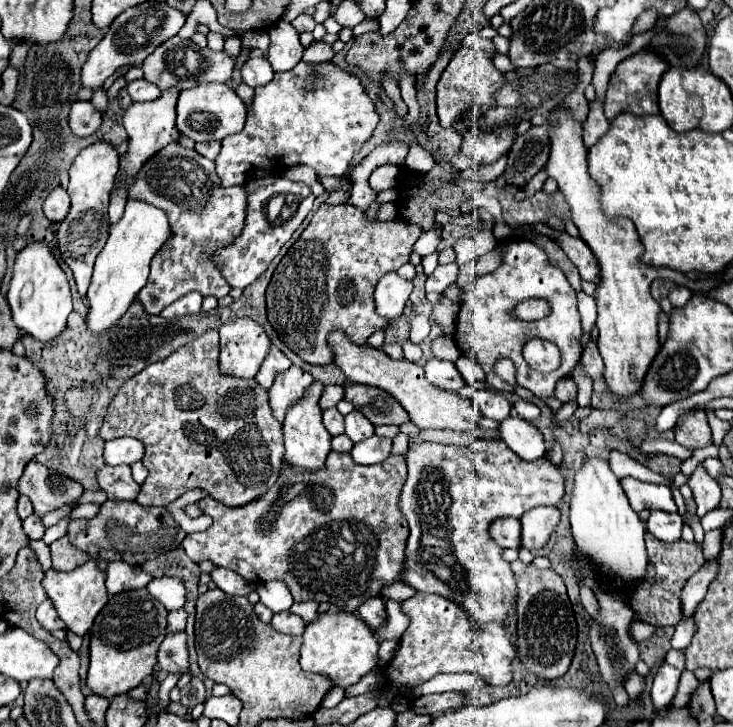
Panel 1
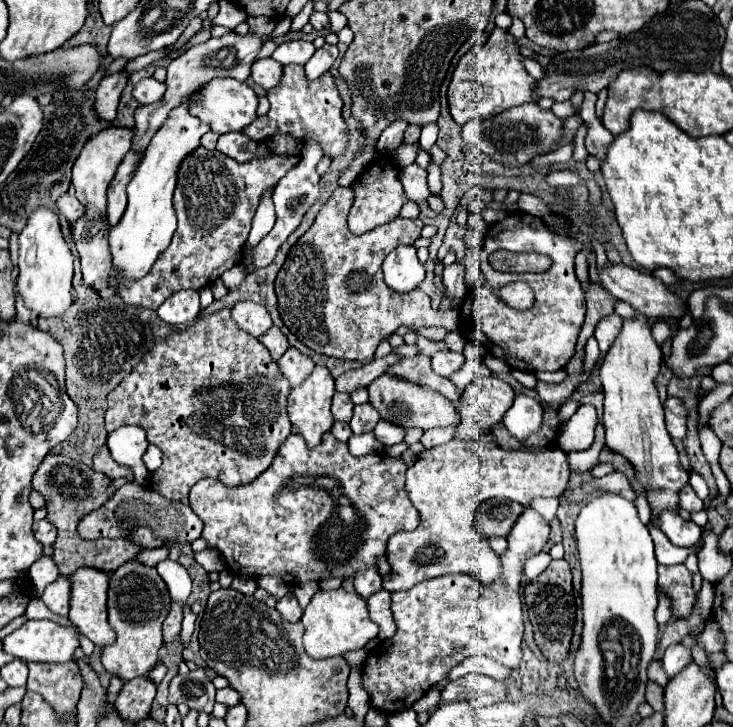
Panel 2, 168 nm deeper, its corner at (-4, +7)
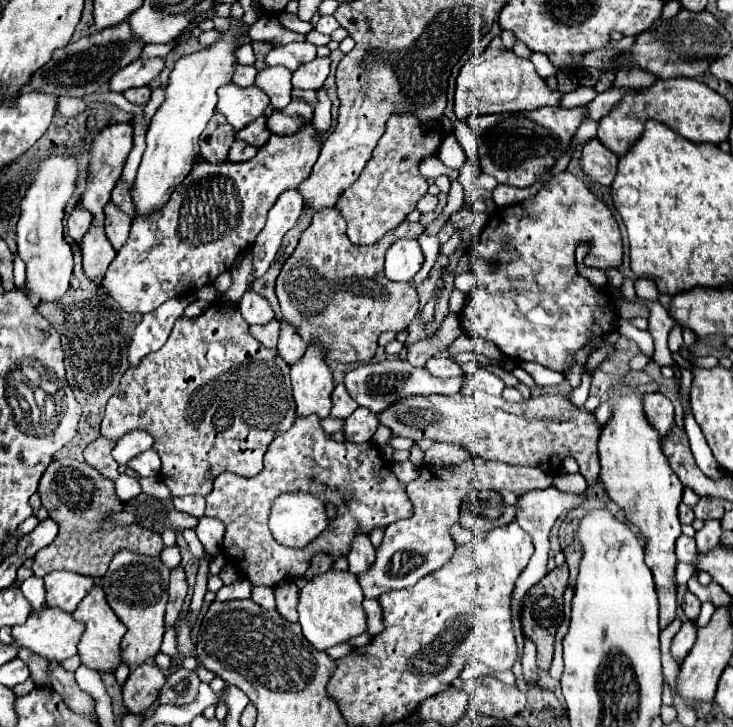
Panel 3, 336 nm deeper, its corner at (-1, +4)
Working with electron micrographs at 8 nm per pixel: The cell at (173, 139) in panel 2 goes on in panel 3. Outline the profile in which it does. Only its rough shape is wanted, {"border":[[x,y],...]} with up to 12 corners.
{"border":[[243,19],[183,55],[151,119],[137,215],[169,201],[231,83]]}

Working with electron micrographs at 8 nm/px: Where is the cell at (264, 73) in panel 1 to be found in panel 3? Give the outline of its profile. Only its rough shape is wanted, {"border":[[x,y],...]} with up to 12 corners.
{"border":[[267,67],[257,87],[281,111],[291,99],[291,71]]}

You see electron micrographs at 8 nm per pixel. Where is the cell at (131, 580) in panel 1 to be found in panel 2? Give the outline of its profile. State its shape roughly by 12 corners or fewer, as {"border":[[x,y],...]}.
{"border":[[168,548],[142,550],[134,556],[144,566],[156,566],[168,556]]}

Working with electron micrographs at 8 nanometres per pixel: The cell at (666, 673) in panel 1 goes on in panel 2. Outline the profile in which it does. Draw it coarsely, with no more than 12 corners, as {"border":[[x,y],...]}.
{"border":[[682,644],[666,648],[662,664],[668,678],[674,678],[692,662]]}

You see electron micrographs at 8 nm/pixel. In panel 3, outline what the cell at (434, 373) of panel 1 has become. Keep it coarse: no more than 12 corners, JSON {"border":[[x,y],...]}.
{"border":[[431,357],[425,367],[435,377],[459,377],[451,357]]}

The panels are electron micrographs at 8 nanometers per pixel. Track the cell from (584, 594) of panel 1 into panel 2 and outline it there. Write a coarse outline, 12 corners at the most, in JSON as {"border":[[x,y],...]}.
{"border":[[537,498],[530,508],[536,510],[546,521],[554,513],[558,498]]}

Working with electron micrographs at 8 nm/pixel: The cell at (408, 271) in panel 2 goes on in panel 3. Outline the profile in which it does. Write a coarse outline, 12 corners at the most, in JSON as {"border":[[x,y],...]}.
{"border":[[417,239],[387,249],[385,275],[411,281],[425,257]]}

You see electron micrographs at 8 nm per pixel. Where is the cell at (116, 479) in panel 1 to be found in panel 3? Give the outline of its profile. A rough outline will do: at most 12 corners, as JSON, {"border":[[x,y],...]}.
{"border":[[103,435],[85,447],[85,461],[103,477],[117,479],[115,439]]}

